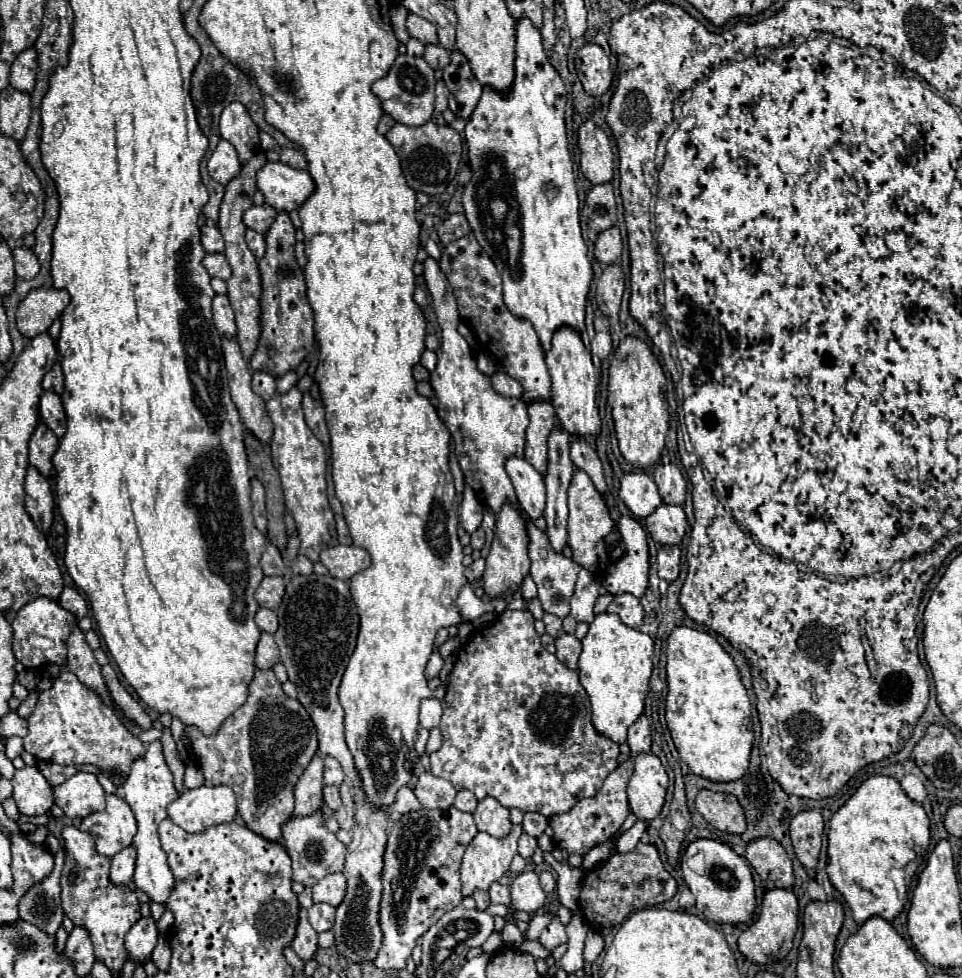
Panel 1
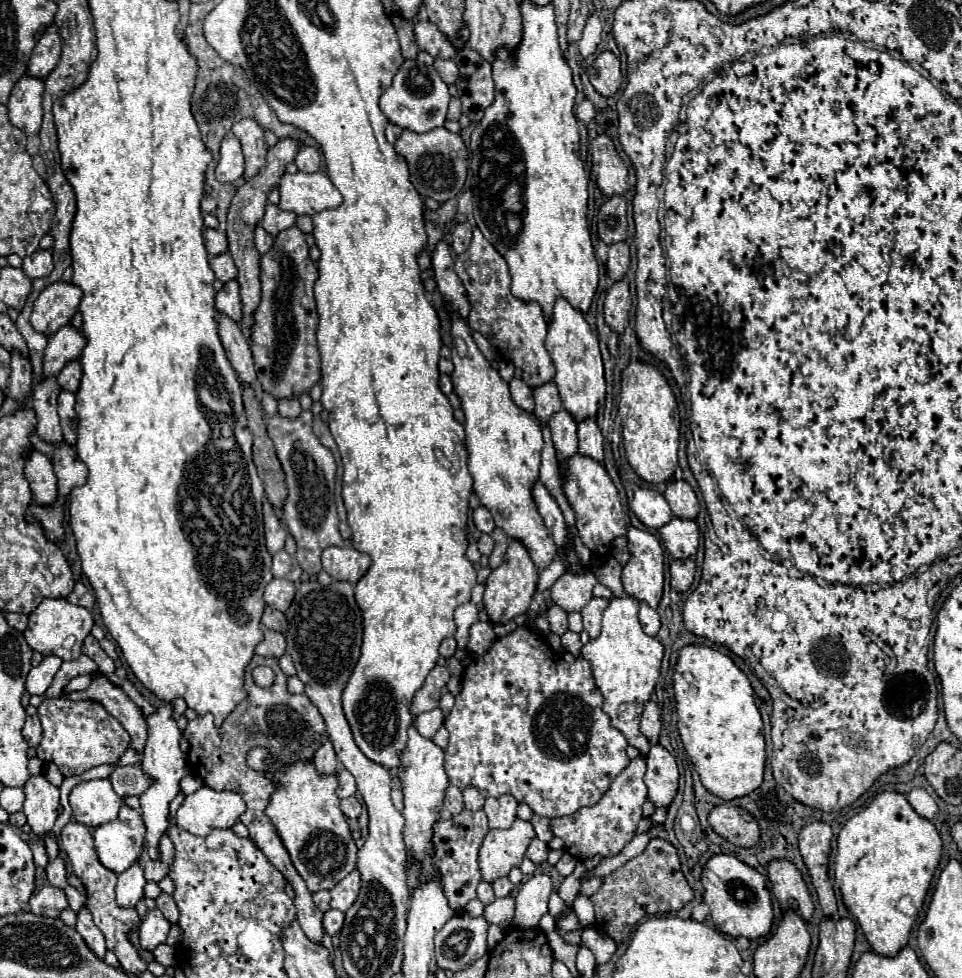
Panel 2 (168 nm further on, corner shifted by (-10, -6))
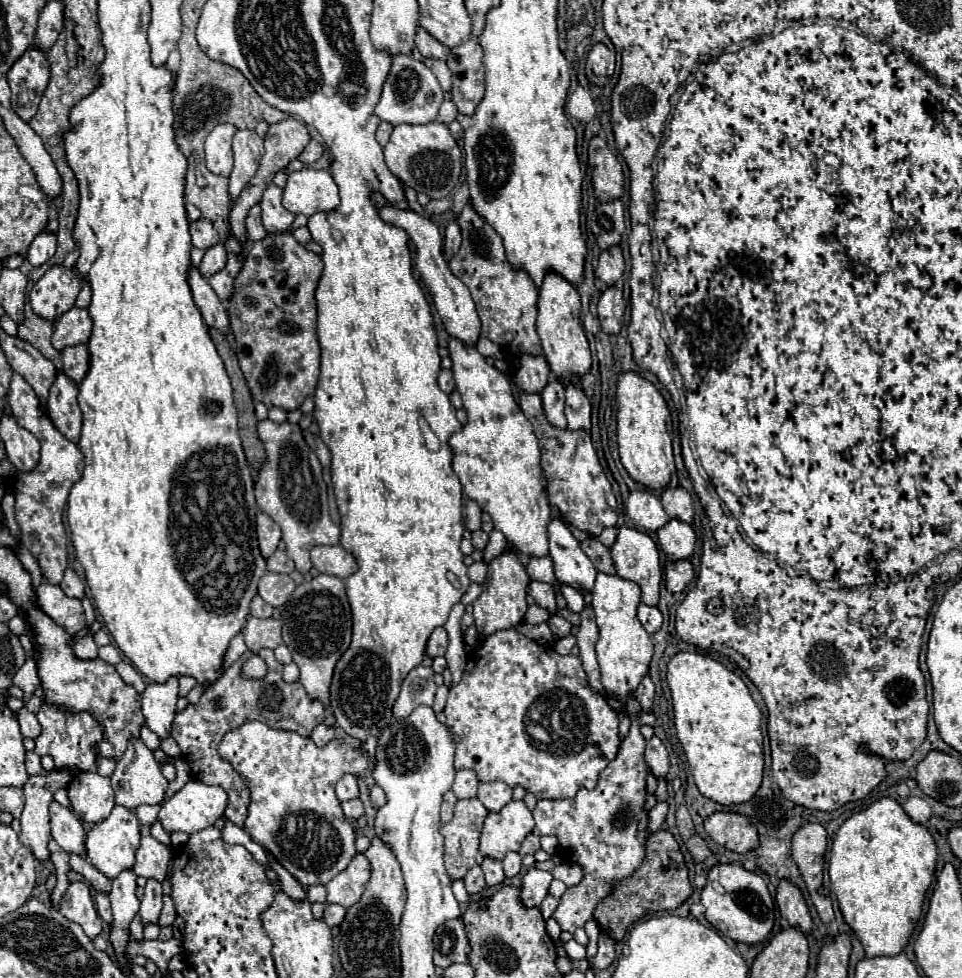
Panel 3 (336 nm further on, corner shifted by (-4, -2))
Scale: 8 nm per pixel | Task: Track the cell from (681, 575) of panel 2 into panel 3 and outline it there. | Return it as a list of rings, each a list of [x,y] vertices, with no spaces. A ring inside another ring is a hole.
[[[674,561],[666,567],[666,589],[672,593],[682,593],[694,579],[694,569],[690,561]]]

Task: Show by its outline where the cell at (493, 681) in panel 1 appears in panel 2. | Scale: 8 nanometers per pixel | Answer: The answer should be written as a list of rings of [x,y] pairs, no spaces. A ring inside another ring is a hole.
[[[518,625],[506,637],[496,639],[488,653],[466,667],[462,689],[444,727],[450,733],[444,763],[450,785],[476,787],[484,797],[512,795],[518,803],[526,803],[536,815],[548,819],[596,805],[614,777],[630,763],[624,735],[610,725],[602,711],[602,693],[594,685],[590,663],[582,657],[572,663],[558,661],[546,639],[528,625]]]

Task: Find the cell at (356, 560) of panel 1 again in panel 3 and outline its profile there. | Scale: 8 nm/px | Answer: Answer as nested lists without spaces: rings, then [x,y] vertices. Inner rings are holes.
[[[318,545],[310,551],[310,557],[312,557],[312,565],[320,573],[346,579],[356,571],[356,559],[340,545]]]

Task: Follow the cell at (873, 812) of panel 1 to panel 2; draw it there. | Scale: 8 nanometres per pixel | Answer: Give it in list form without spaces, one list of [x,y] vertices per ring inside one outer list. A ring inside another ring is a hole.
[[[882,791],[866,809],[862,809],[858,815],[846,821],[846,825],[837,836],[836,843],[834,879],[842,893],[844,905],[858,919],[868,943],[872,945],[876,953],[888,955],[888,957],[896,955],[908,943],[910,929],[914,925],[914,920],[916,922],[918,910],[923,906],[932,875],[942,857],[942,839],[936,827],[912,809],[906,795],[896,791]]]

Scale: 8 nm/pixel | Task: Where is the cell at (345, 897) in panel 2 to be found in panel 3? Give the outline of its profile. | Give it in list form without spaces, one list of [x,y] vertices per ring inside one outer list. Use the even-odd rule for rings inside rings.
[[[358,853],[350,865],[338,873],[328,885],[328,903],[338,903],[342,907],[352,907],[358,897],[362,897],[362,889],[370,879],[370,861],[364,853]]]

